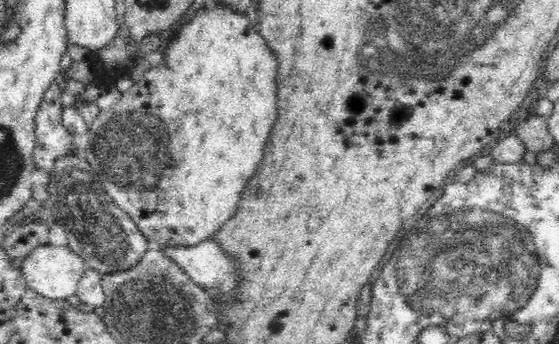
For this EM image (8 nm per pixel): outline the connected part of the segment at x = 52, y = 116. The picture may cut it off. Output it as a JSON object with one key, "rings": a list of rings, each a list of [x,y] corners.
{"rings":[[[62,80],[51,82],[44,91],[33,118],[34,133],[36,133],[33,157],[36,166],[43,168],[47,173],[52,170],[54,159],[64,153],[76,151],[71,143],[70,133],[62,124],[61,87]]]}

